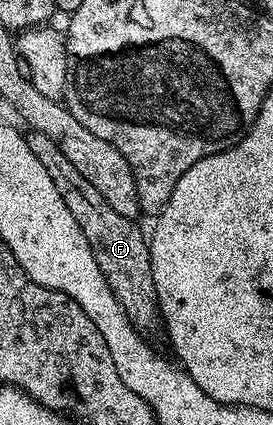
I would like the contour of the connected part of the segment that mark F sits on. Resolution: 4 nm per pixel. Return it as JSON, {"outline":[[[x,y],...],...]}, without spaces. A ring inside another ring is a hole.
{"outline":[[[30,132],[25,142],[27,147],[31,147],[31,155],[43,163],[47,175],[51,175],[51,183],[55,183],[55,191],[59,191],[63,203],[67,203],[67,211],[71,211],[75,223],[79,223],[95,255],[95,263],[99,263],[99,271],[103,271],[103,279],[107,279],[107,287],[111,287],[115,299],[119,299],[119,307],[123,307],[129,322],[146,339],[162,336],[161,308],[157,306],[146,230],[144,233],[134,218],[124,217],[119,215],[119,211],[114,211],[107,199],[103,199],[103,195],[99,195],[99,191],[95,191],[95,187],[91,187],[83,175],[79,175],[71,159],[67,159],[67,155],[63,155],[63,151],[59,151],[59,147],[47,139],[47,135]]]}

